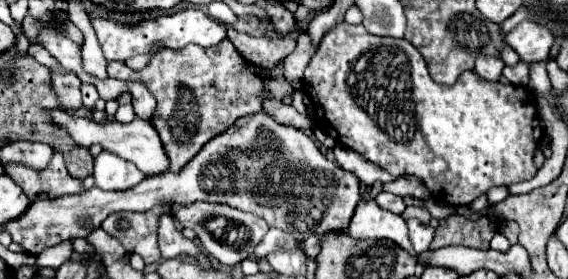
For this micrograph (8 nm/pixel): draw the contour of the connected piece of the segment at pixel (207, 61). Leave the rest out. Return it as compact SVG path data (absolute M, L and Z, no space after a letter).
M223 39L219 45L215 47L199 47L199 45L191 45L191 47L183 47L183 49L161 49L161 53L157 53L145 69L141 71L133 71L122 61L111 61L107 65L108 76L121 81L141 81L147 85L147 89L151 91L151 95L157 99L157 111L155 111L155 119L153 119L153 127L157 129L157 133L161 133L161 141L163 147L169 155L171 167L169 171L179 171L185 163L189 163L199 149L211 141L213 137L225 133L225 129L229 129L237 119L245 117L245 115L253 115L261 111L261 93L267 87L273 97L283 99L285 95L293 93L293 87L283 79L283 63L277 65L273 71L267 69L259 69L259 75L255 71L255 65L247 65L247 61L237 53L237 49L233 47L233 43L229 39Z

